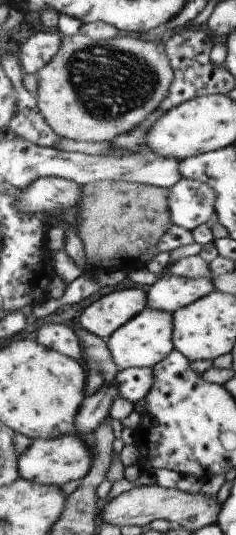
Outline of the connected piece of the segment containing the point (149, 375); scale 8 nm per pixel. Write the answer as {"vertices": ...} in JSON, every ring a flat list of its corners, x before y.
{"vertices":[[136,367,120,371,116,383,120,387,120,397,136,404,152,391,154,368]]}

